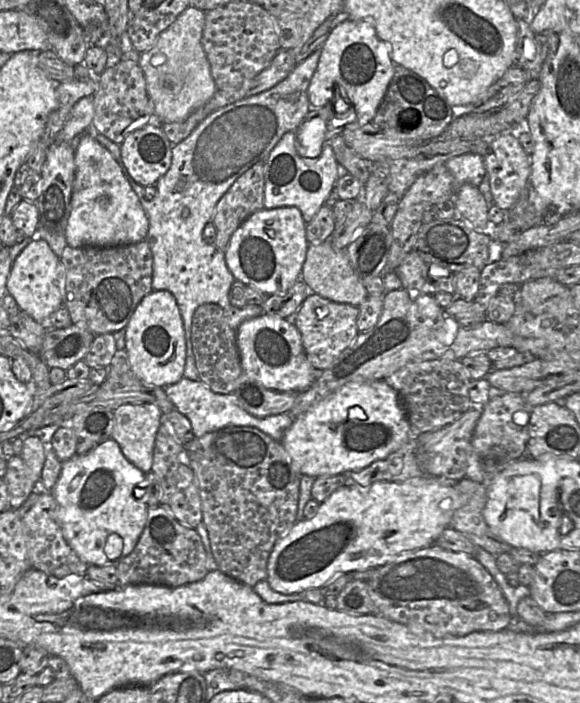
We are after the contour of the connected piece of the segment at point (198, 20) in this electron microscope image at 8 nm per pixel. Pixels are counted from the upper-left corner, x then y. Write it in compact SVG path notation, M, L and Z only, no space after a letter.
M190 5L159 35L150 49L140 53L138 64L146 80L147 93L154 104L156 118L152 122L182 122L217 91L202 46L204 23L205 12Z

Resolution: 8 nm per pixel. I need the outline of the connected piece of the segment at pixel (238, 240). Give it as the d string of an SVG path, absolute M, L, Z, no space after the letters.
M296 207L263 208L253 213L232 234L224 253L235 280L269 296L285 294L301 278L309 246L306 224Z

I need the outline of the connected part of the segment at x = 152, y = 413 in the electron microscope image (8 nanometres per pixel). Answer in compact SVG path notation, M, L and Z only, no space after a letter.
M128 403L114 410L114 426L111 433L124 457L145 474L151 471L155 438L161 424L162 411L150 403Z

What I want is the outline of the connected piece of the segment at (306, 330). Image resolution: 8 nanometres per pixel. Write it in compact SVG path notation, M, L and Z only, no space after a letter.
M308 295L296 311L294 325L301 333L306 357L318 371L329 368L354 342L360 333L357 327L358 307L333 302L321 295Z

